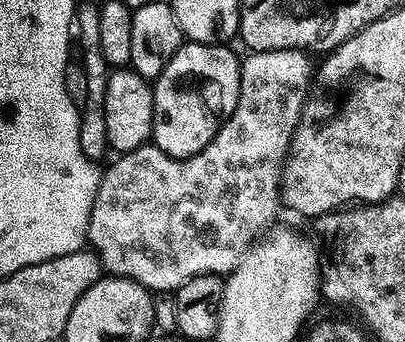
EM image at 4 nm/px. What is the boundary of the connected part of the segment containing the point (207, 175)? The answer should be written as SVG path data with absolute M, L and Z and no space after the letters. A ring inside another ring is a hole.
M255 50L246 53L241 58L239 100L235 104L235 112L231 112L228 120L221 125L219 132L211 140L211 144L207 144L207 148L203 148L195 156L172 158L167 156L167 152L163 152L158 146L146 144L134 150L128 150L126 154L114 157L114 162L109 167L104 167L101 183L95 196L95 204L91 208L87 242L95 251L102 267L110 275L135 280L146 286L151 292L176 292L183 283L195 276L203 276L204 274L228 276L241 263L245 254L252 250L258 239L266 233L264 230L276 220L277 209L282 209L283 206L281 180L285 168L285 158L289 155L289 145L293 140L293 133L299 124L305 103L310 97L309 77L313 74L313 62L308 57L312 58L304 50Z

